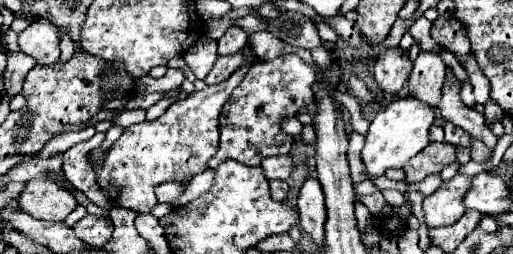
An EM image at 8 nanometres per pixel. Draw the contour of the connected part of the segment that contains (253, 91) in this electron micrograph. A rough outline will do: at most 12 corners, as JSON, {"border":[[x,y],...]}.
{"border":[[297,54],[251,66],[221,108],[223,160],[289,154],[283,118],[315,100]]}

